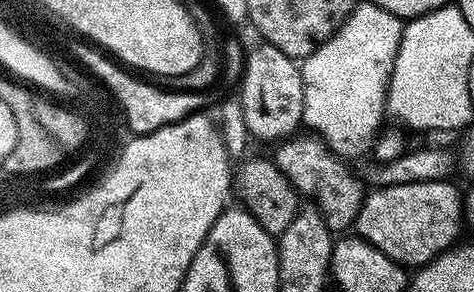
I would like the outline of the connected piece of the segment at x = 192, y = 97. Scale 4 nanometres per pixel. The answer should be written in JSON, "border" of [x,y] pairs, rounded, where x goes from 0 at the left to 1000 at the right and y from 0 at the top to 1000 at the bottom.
{"border":[[[179,164],[169,168],[162,199],[167,212],[184,199],[184,212],[192,212],[192,226],[200,226],[200,240],[209,240],[209,253],[217,253],[217,267],[226,267],[226,301],[259,377],[262,397],[268,404],[270,449],[278,462],[319,459],[342,432],[378,418],[384,404],[395,404],[401,390],[430,373],[426,318],[409,308],[357,308],[342,291],[325,295],[319,284],[325,277],[304,274],[300,264],[270,247],[257,223],[245,219],[224,182],[211,178],[207,168],[198,185],[186,185]]]}

